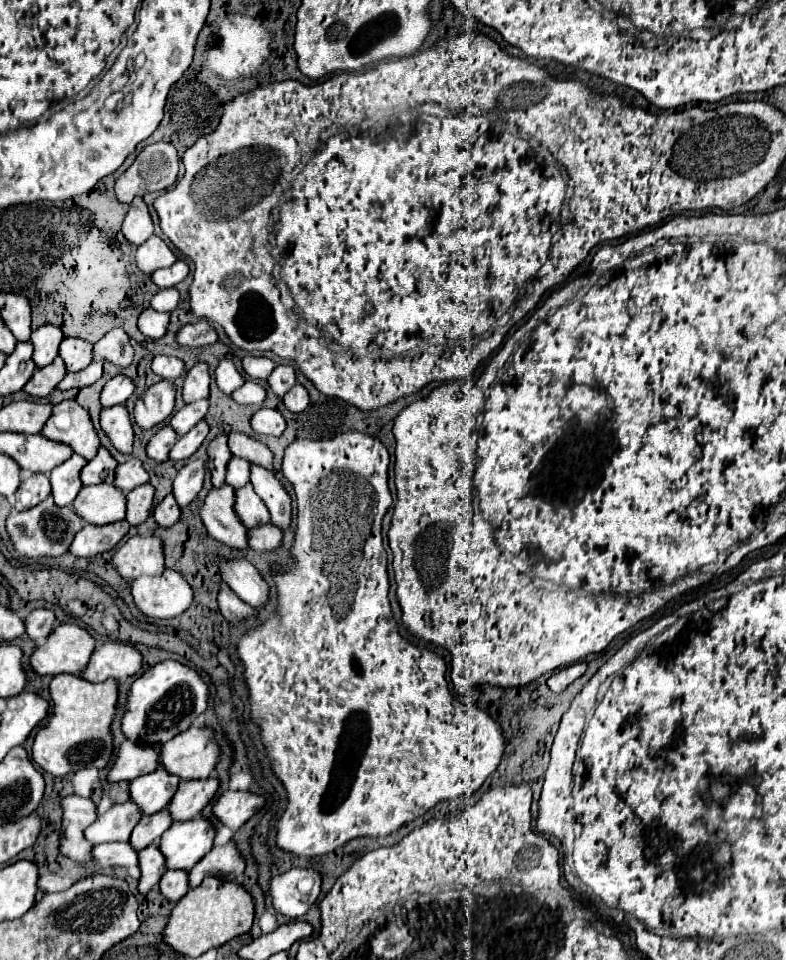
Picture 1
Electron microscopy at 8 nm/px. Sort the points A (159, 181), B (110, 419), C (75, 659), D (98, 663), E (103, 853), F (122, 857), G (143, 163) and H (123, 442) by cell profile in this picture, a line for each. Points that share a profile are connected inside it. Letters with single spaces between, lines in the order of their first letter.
A G
B H
C
D
E F

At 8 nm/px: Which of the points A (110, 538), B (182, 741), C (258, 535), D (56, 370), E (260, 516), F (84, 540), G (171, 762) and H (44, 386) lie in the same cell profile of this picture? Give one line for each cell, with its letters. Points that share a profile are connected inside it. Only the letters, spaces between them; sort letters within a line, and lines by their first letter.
A F
B G
C
D H
E

